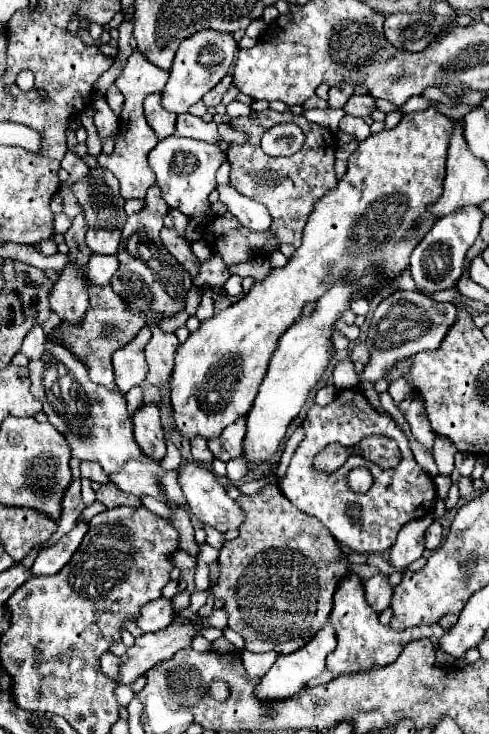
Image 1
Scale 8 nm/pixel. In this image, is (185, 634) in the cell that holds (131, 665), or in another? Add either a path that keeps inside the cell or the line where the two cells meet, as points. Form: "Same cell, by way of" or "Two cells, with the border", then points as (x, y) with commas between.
Same cell, by way of (139, 657)

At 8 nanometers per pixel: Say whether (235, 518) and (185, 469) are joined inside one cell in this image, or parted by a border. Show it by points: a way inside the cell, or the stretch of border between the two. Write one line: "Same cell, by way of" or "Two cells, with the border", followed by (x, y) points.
Same cell, by way of (230, 506), (210, 504)

